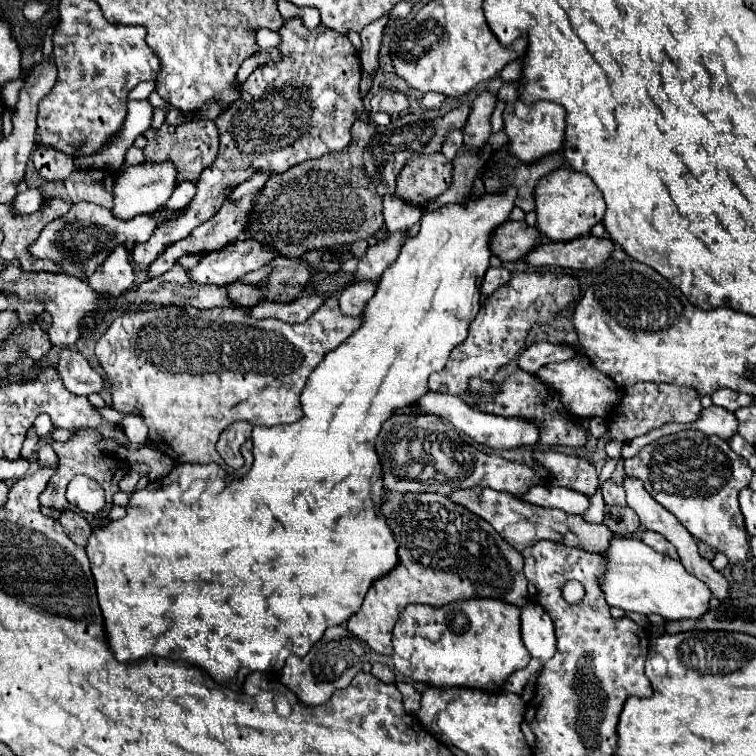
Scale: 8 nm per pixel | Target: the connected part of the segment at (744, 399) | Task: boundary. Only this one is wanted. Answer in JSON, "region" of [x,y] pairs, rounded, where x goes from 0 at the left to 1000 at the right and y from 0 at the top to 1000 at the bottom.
{"region":[[[948,515],[943,520],[943,536],[951,536],[951,538],[959,538],[964,544],[975,544],[978,538],[988,538],[988,536],[996,536],[996,528],[993,522],[985,522],[985,520],[975,520],[970,515]]]}

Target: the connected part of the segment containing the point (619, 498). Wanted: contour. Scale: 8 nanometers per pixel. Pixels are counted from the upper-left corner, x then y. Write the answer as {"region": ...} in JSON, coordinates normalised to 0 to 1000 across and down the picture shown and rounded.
{"region":[[[803,634],[795,644],[798,649],[798,660],[803,668],[827,668],[827,649],[821,642],[816,642],[813,636]]]}

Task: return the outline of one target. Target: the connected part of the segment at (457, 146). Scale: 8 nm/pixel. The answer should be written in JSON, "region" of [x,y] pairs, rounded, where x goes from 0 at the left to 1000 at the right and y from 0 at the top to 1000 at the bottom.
{"region":[[[597,173],[597,176],[591,176],[591,181],[586,184],[586,192],[583,192],[583,200],[586,200],[594,210],[599,210],[610,197],[612,197],[612,176],[610,176],[610,173]]]}

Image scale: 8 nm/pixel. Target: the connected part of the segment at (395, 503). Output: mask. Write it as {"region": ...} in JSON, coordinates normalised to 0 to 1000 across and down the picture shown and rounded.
{"region":[[[509,649],[507,668],[501,676],[512,684],[512,692],[522,708],[525,718],[525,734],[528,745],[507,763],[493,769],[488,776],[480,800],[475,811],[464,813],[459,821],[459,829],[467,840],[485,848],[485,853],[499,861],[517,866],[517,835],[525,824],[525,816],[533,803],[544,798],[565,798],[583,803],[589,798],[599,798],[607,792],[620,790],[657,790],[665,795],[673,795],[684,803],[692,803],[697,798],[697,766],[692,761],[692,734],[676,724],[642,687],[631,684],[612,668],[599,665],[589,655],[578,652],[520,652]]]}

